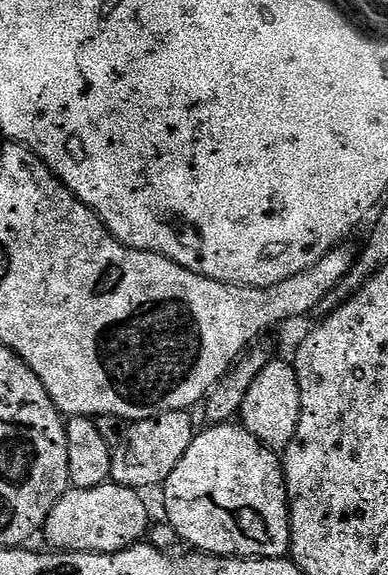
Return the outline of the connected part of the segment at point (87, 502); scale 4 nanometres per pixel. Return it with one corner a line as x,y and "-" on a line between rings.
107,481
92,489
74,487
65,491
56,501
52,513
48,513
44,536
54,546
51,548
62,553
116,553
139,542
149,523
152,523
152,516
146,512
145,498
135,488

